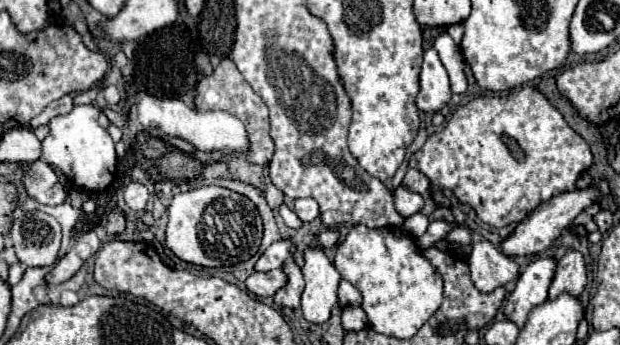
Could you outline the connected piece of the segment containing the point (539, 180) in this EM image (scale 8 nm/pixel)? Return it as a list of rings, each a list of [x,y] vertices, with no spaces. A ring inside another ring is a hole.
[[[521,87],[501,97],[477,97],[467,105],[461,105],[443,131],[429,135],[423,145],[423,151],[409,159],[409,167],[419,169],[431,179],[433,185],[441,189],[451,189],[453,195],[475,209],[477,217],[483,223],[493,227],[505,227],[509,223],[519,223],[531,213],[539,203],[549,201],[551,197],[575,191],[577,179],[591,167],[593,155],[587,141],[577,135],[563,115],[533,87]],[[503,135],[513,137],[525,151],[525,161],[519,163],[511,157],[507,145],[501,141]]]

